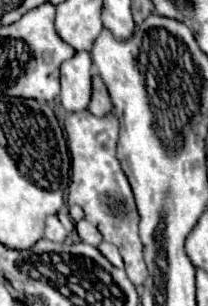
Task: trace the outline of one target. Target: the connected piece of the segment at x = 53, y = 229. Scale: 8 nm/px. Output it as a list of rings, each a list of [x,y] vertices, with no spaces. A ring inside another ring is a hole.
[[[52,215],[52,217],[46,219],[44,237],[50,239],[50,241],[64,241],[64,237],[66,237],[66,229],[64,229],[64,225],[58,221],[56,215]]]

